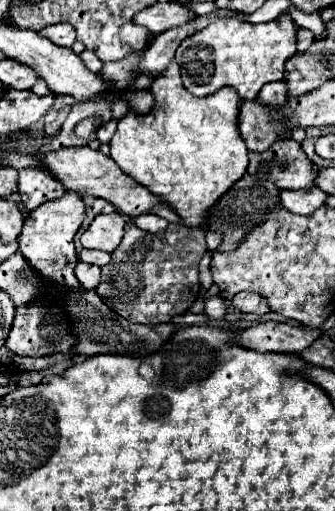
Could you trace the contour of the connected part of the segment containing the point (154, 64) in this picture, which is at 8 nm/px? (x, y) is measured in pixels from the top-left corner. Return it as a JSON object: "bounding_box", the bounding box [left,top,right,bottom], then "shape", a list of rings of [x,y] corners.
{"bounding_box":[139,20,195,74],"shape":[[[191,20],[191,24],[183,24],[183,28],[171,28],[167,32],[161,32],[159,36],[155,36],[155,42],[143,54],[139,72],[141,74],[163,72],[169,66],[169,62],[173,60],[177,46],[187,36],[193,36],[193,34],[195,34],[195,20]]]}

